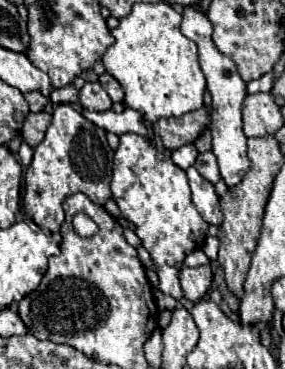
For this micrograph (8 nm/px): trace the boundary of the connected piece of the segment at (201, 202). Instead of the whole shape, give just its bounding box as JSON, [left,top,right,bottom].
[186,167,222,225]

